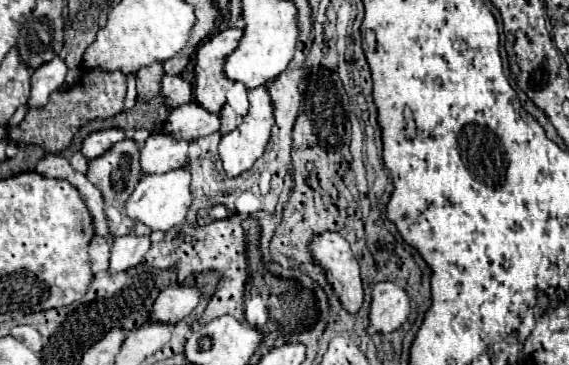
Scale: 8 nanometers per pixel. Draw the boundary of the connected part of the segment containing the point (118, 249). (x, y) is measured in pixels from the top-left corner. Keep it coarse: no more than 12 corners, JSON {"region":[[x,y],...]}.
{"region":[[115,237],[107,273],[139,265],[149,237]]}

